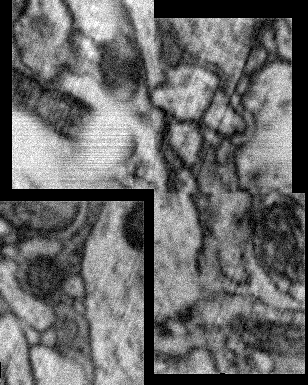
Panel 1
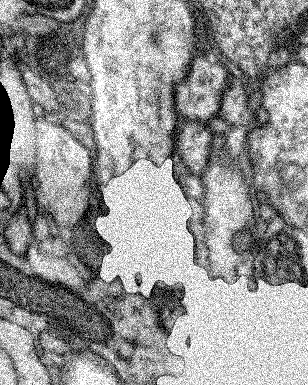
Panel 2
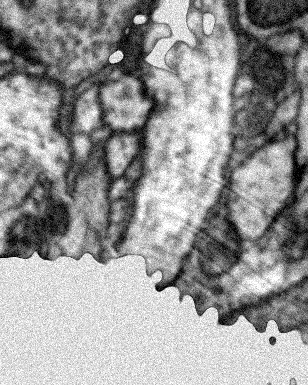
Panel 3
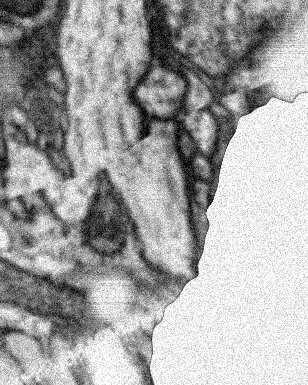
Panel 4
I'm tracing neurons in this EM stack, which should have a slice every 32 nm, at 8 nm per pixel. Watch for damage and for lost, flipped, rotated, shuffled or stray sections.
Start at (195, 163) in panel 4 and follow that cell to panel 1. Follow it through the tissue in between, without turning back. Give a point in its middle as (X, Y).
(185, 182)

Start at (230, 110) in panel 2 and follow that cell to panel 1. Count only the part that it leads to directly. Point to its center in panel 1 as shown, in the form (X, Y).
(221, 116)

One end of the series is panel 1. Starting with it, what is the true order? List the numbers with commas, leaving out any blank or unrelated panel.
1, 2, 3, 4

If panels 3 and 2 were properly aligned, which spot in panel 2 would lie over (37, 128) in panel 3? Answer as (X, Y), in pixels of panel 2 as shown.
(282, 119)

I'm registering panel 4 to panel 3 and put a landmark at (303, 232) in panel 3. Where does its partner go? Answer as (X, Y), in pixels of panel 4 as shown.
(23, 226)

